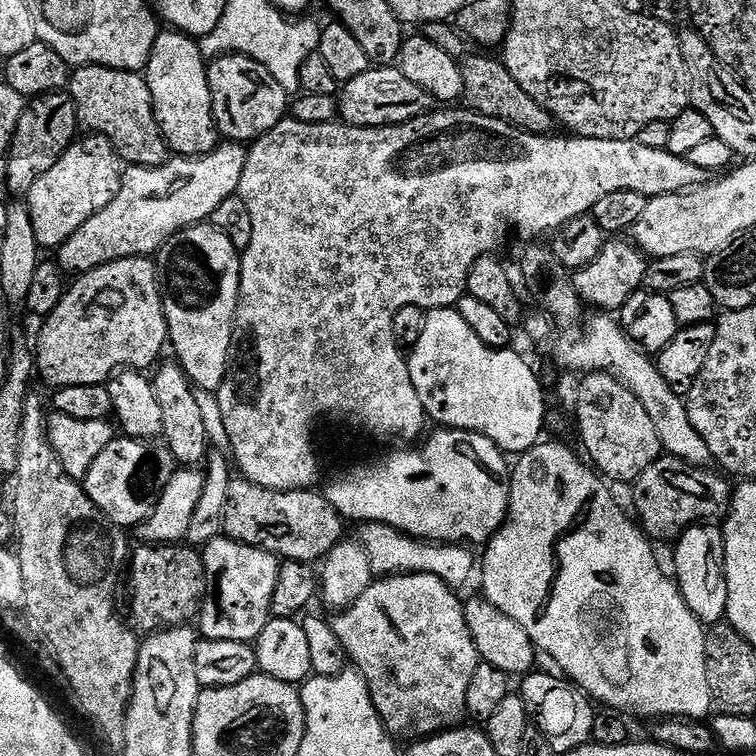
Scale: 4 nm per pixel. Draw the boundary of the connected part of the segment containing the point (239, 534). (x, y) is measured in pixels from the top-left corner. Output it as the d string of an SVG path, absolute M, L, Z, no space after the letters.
M233 478L226 494L223 535L264 548L277 558L300 560L304 564L323 561L339 540L345 539L345 517L328 501L327 495L316 490L283 492L258 486L243 478Z

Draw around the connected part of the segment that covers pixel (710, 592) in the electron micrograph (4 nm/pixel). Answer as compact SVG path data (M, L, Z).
M715 523L691 524L680 533L676 544L674 579L686 606L705 626L719 624L728 615L728 591L724 577L724 533Z

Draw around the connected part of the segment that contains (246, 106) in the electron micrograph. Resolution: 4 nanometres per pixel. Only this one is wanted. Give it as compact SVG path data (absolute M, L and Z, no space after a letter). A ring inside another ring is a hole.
M218 56L208 64L210 98L216 131L232 142L255 142L265 136L290 112L290 94L266 66L248 56Z

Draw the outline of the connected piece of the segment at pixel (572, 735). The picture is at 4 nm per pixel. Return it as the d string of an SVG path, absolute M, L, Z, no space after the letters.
M533 670L527 673L521 679L524 681L518 688L518 695L526 702L531 723L543 732L553 745L561 744L565 750L571 750L591 737L596 708L588 693L576 687L563 675L552 672Z

